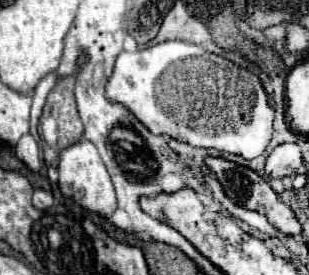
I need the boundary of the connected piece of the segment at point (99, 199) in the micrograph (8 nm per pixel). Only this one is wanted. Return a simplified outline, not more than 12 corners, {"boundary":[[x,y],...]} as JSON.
{"boundary":[[97,147],[61,151],[59,187],[87,211],[111,217],[117,199]]}

